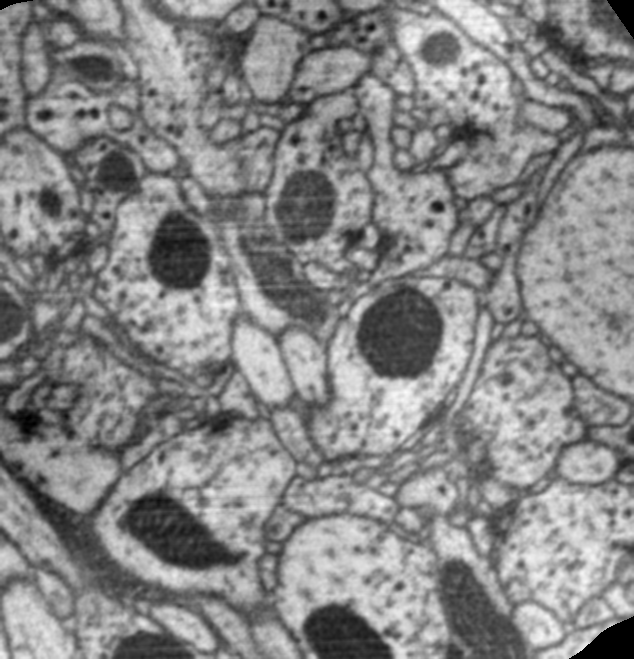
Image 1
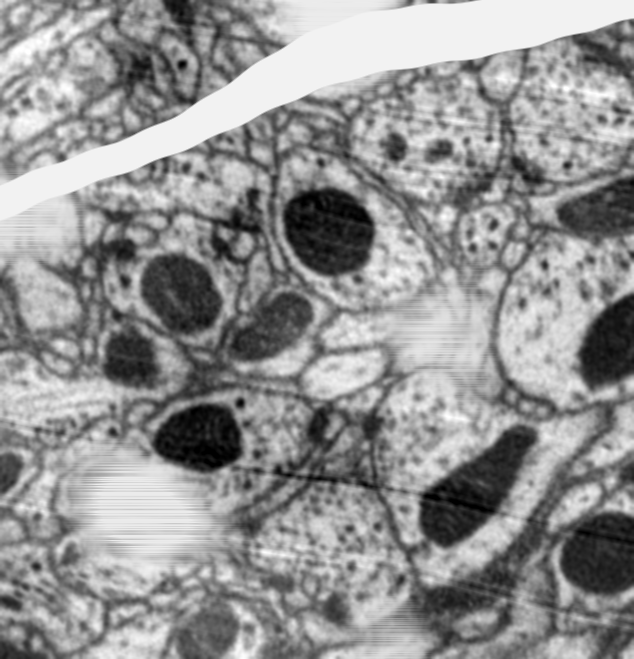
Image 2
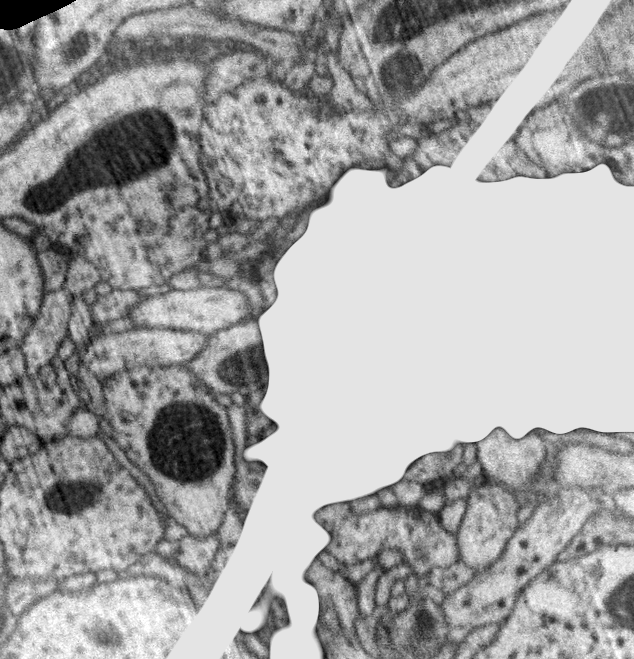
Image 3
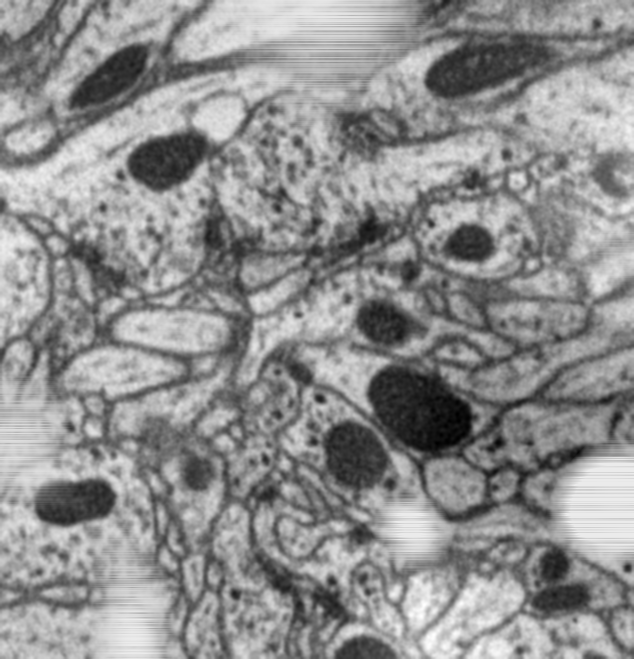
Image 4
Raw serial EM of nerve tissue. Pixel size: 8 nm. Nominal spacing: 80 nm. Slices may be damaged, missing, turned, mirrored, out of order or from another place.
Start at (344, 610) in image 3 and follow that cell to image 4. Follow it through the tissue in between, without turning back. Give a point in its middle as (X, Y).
(258, 609)

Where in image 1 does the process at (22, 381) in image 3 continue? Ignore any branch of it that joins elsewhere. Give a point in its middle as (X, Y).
(431, 486)

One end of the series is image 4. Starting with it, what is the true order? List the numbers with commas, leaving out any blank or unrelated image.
4, 3, 2, 1

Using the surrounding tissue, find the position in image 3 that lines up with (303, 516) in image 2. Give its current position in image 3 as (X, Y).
(292, 176)

